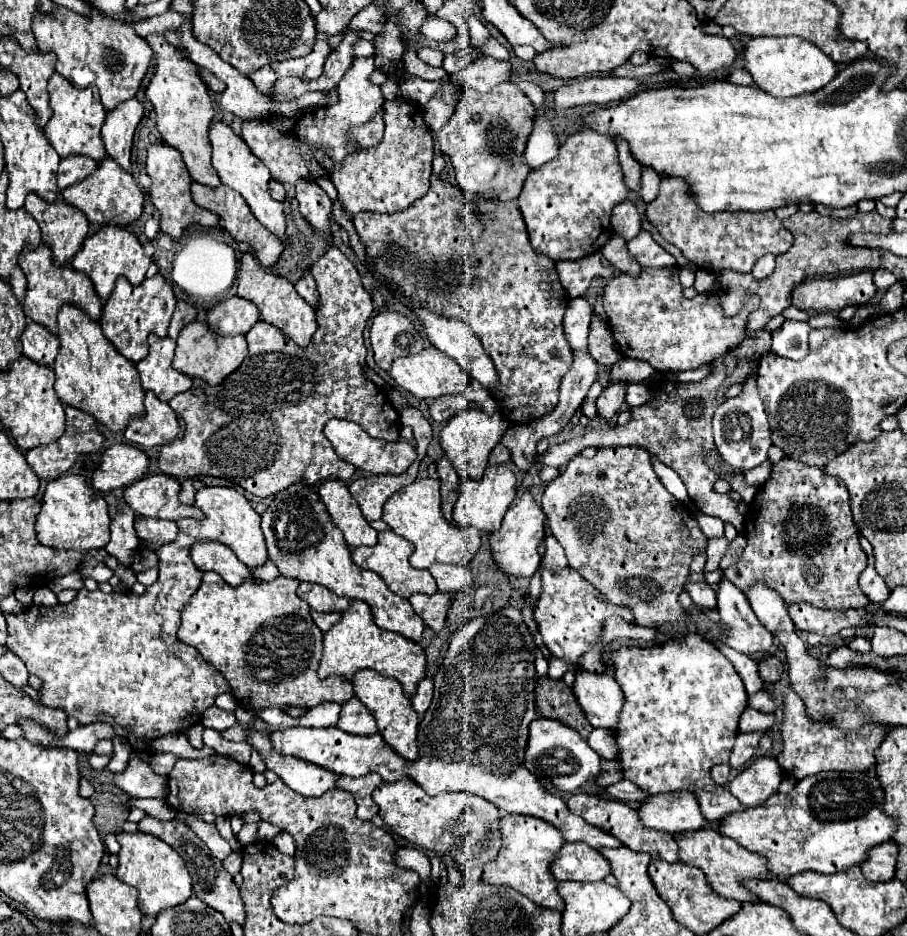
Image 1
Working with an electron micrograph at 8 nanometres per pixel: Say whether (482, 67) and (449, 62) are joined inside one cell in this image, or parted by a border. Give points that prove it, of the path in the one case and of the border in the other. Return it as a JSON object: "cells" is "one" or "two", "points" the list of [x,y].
{"cells":"two","points":[[450,75],[454,75],[454,73],[459,73],[460,71],[463,71],[472,61],[478,59],[478,57],[480,57],[481,54]]}

